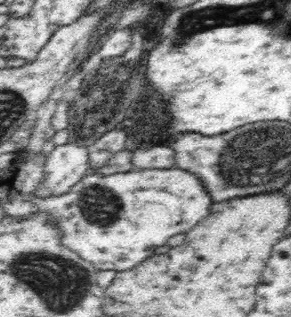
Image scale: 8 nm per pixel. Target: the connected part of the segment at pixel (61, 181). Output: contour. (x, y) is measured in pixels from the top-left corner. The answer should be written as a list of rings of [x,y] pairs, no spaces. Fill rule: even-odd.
[[[67,142],[53,148],[48,154],[42,176],[42,184],[34,190],[34,196],[61,196],[69,192],[89,170],[91,148]]]

